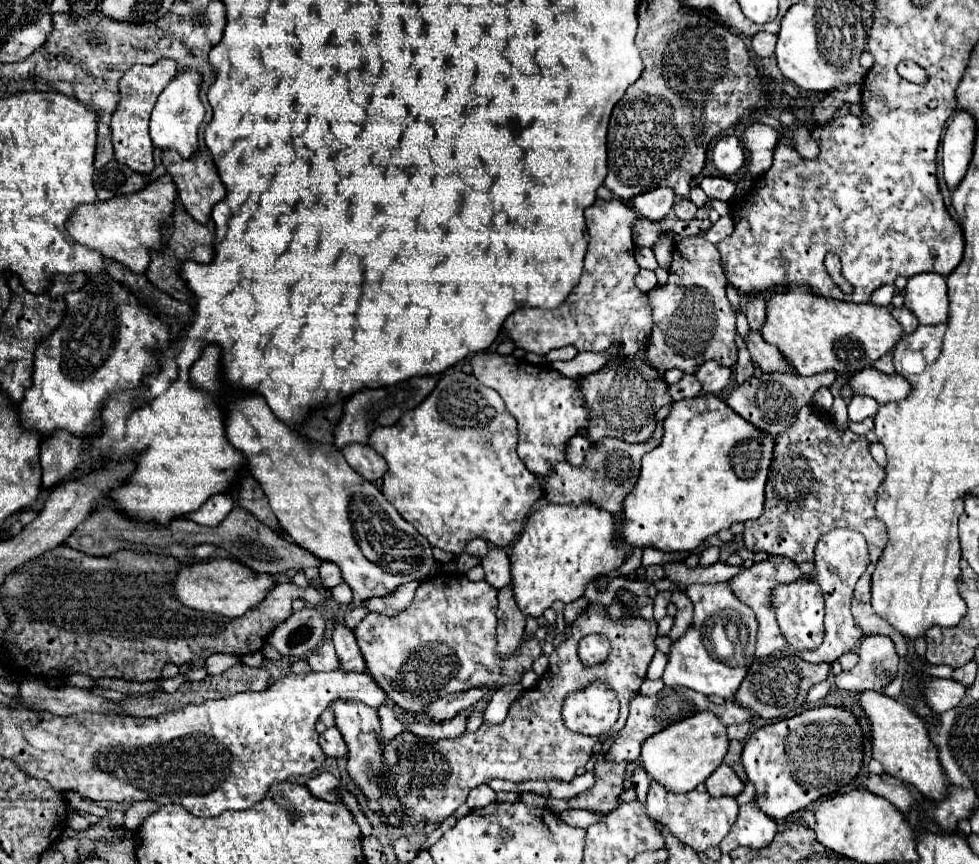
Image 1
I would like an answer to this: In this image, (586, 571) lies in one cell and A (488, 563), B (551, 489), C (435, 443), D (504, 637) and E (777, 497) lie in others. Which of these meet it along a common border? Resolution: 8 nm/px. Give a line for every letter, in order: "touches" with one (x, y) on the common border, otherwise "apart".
A: touches (509, 569)
B: touches (580, 504)
C: touches (522, 530)
D: touches (517, 604)
E: apart

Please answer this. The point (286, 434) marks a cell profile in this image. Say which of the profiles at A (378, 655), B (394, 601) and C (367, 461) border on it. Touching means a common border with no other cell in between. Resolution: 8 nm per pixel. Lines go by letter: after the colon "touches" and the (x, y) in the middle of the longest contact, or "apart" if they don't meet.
A: touches (429, 577)
B: touches (394, 590)
C: touches (355, 471)

